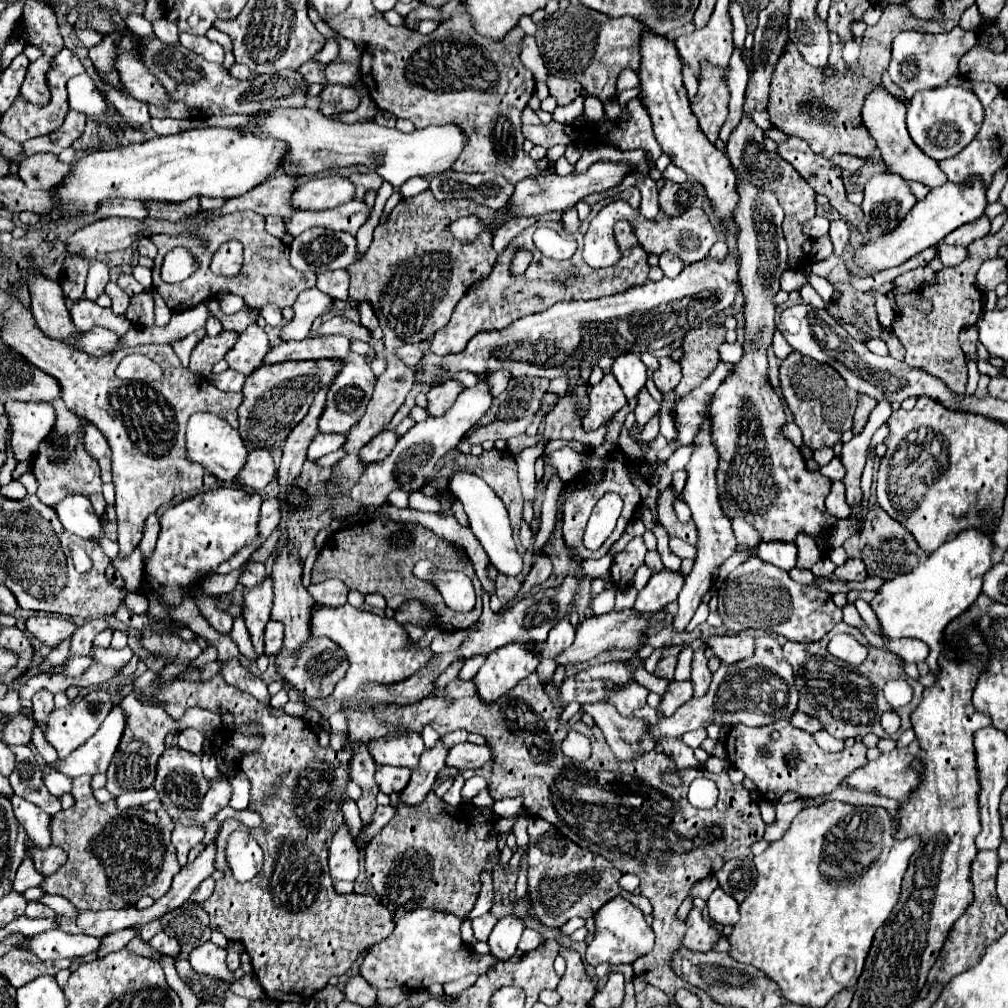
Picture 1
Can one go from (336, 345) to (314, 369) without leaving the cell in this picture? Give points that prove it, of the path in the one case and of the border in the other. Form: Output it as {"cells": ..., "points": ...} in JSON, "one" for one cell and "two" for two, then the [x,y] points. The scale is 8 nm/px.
{"cells":"two","points":[[263,363],[276,364],[288,361],[299,363],[300,361],[304,362],[307,360],[322,359],[338,360],[340,362],[345,363]]}

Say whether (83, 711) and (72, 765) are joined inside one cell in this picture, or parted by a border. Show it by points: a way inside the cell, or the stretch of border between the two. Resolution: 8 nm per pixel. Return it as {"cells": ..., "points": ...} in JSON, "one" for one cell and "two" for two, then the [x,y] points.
{"cells":"two","points":[[59,759],[67,758],[67,756],[71,755],[71,752],[85,744],[89,738],[92,738],[115,706]]}

